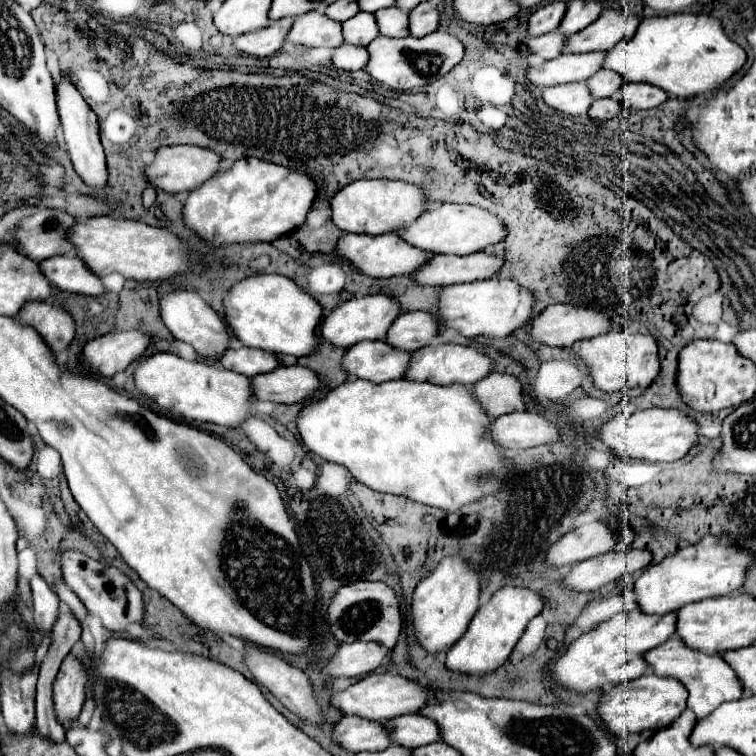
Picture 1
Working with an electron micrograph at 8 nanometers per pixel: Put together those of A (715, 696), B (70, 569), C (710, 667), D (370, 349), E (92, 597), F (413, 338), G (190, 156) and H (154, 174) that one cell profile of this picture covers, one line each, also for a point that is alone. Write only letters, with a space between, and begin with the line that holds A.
A C
B E
D
F
G H

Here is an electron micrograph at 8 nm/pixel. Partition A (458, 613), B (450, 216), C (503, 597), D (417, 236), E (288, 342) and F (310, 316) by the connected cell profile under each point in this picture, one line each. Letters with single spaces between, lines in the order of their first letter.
A
B D
C
E F

